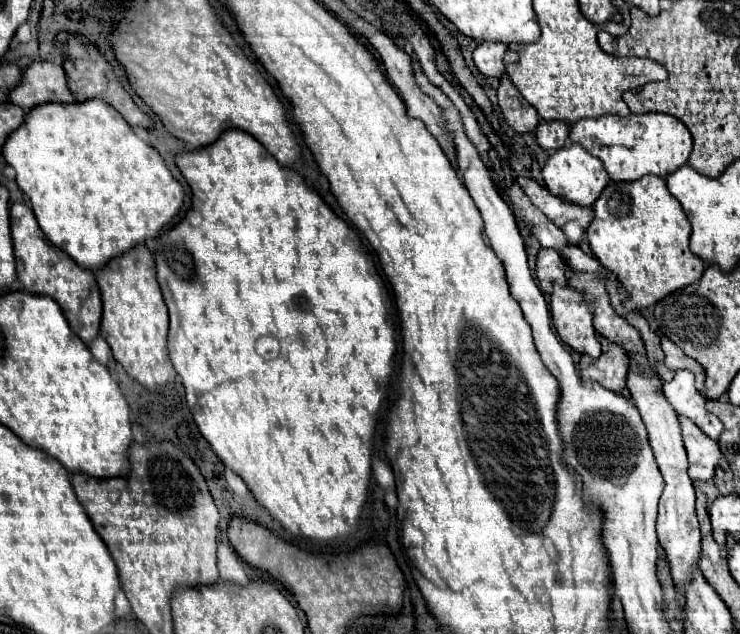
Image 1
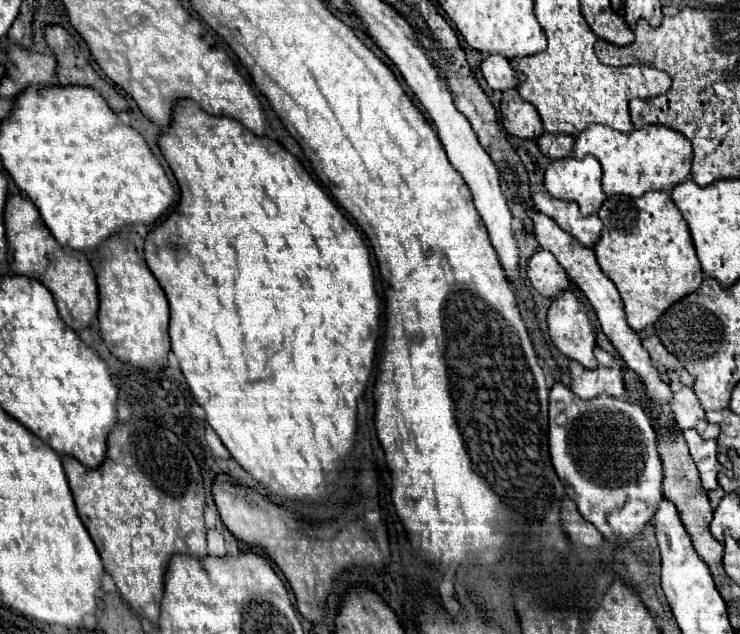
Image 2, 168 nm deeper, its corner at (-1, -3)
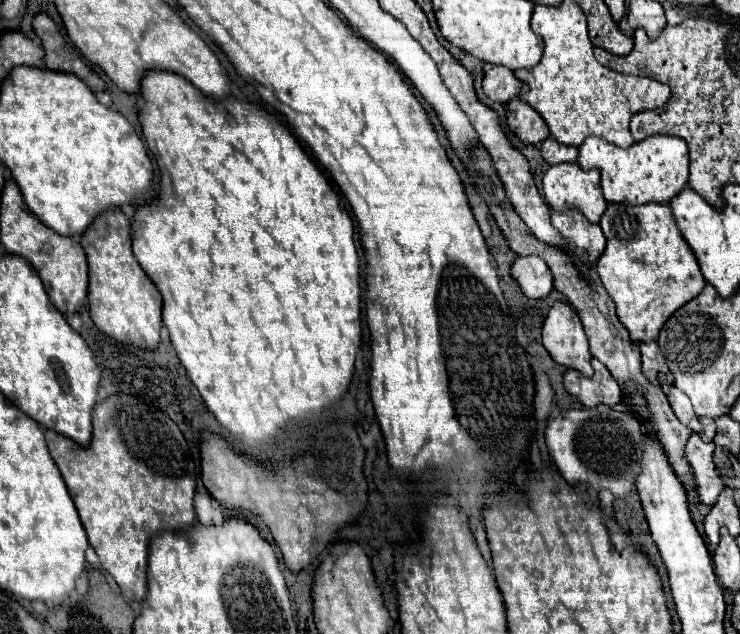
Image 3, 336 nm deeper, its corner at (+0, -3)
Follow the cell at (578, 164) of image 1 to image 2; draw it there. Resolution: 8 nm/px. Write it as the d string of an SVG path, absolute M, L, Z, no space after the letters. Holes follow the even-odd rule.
M568 156L550 162L544 174L544 188L554 198L576 202L584 216L598 212L606 200L602 192L602 166L592 156L584 160Z

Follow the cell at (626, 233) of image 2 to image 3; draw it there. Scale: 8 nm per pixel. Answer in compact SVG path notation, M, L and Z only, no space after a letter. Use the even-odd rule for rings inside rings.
M647 202L641 206L609 204L599 224L605 232L607 246L605 252L599 256L599 260L595 262L595 270L617 306L617 316L621 324L629 330L631 340L635 342L657 340L659 330L665 324L667 316L671 316L677 308L693 300L705 286L705 278L699 270L697 258L689 248L689 244L685 242L685 238L681 236L669 204L657 204L657 202Z

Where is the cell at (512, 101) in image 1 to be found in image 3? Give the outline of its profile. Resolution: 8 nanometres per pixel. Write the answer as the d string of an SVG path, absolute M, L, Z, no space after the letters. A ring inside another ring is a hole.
M513 98L507 104L507 124L509 130L525 144L541 144L545 138L549 138L549 128L541 120L539 112L535 112L521 98Z

